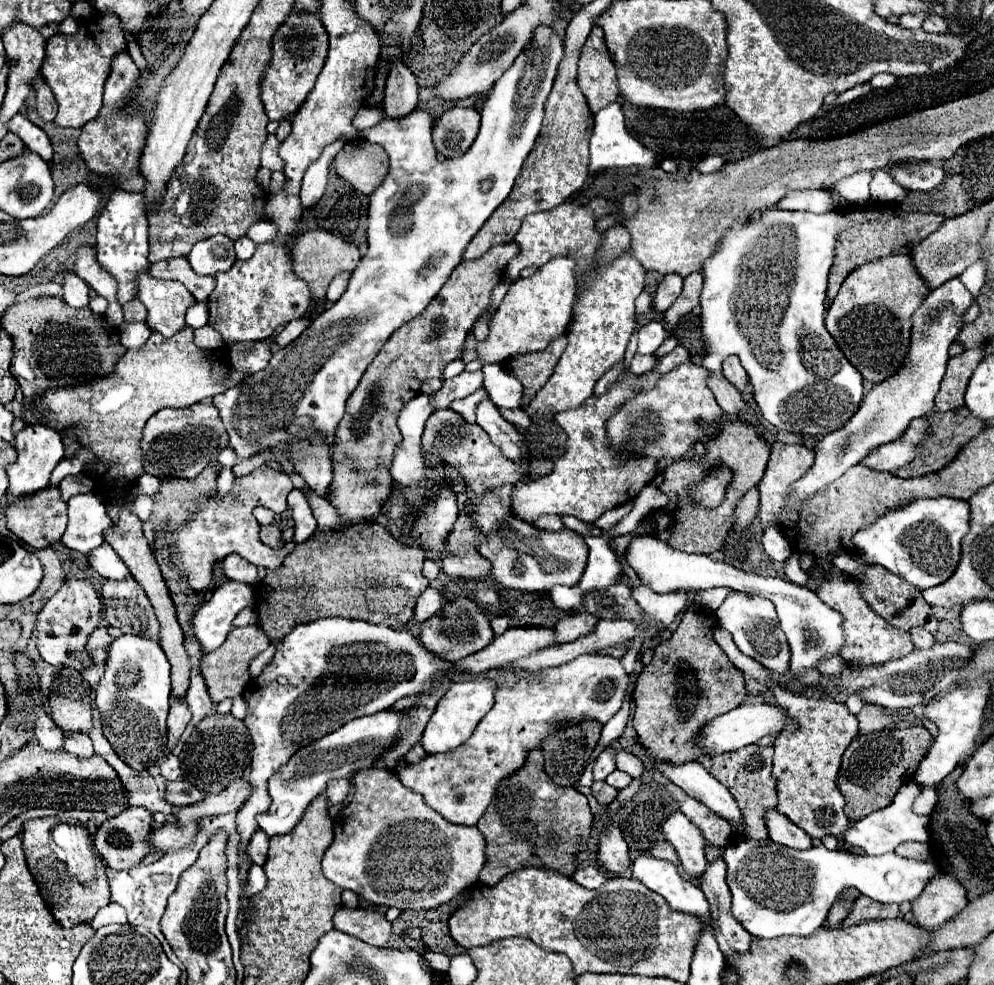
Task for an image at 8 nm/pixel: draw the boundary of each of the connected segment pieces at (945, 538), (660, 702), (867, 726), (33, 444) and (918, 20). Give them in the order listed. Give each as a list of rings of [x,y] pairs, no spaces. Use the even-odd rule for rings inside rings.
[[[917,498],[897,506],[873,524],[861,528],[851,540],[865,564],[879,564],[925,590],[943,584],[957,568],[961,538],[969,532],[969,504],[957,498]]]
[[[691,604],[683,614],[681,624],[653,650],[651,662],[635,680],[631,694],[635,702],[633,726],[639,742],[649,748],[657,760],[681,764],[683,760],[701,758],[701,748],[693,744],[693,736],[699,732],[701,724],[747,702],[745,678],[713,640],[717,624],[705,624],[709,616],[711,614],[699,604]]]
[[[865,704],[863,710],[857,714],[857,718],[859,718],[859,736],[879,732],[899,720],[889,708],[877,704]]]
[[[27,424],[23,430],[15,434],[15,450],[17,450],[17,462],[9,466],[9,494],[13,498],[31,496],[43,488],[49,486],[49,478],[53,468],[59,460],[65,458],[65,446],[61,440],[61,434],[45,424]]]
[[[919,12],[919,14],[905,14],[905,16],[899,18],[899,26],[909,28],[909,30],[915,30],[915,28],[921,28],[923,20],[925,20],[925,14],[923,12]]]

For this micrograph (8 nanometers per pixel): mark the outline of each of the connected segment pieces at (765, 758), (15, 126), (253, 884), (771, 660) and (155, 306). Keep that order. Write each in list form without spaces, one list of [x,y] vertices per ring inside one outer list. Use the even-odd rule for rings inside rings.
[[[745,746],[737,752],[725,754],[725,756],[711,756],[711,776],[715,776],[735,798],[743,824],[735,826],[731,824],[731,838],[729,842],[741,842],[741,840],[767,840],[769,832],[765,826],[765,812],[777,808],[777,780],[771,776],[773,766],[773,748],[757,748],[757,746]]]
[[[17,116],[15,120],[11,120],[9,130],[15,132],[31,152],[39,154],[45,162],[51,162],[53,148],[51,148],[51,142],[49,142],[49,136],[45,134],[45,130],[41,130],[39,126],[35,126],[33,122],[29,122],[23,116]]]
[[[251,864],[251,870],[249,870],[249,894],[253,896],[253,894],[261,892],[265,888],[265,884],[267,884],[267,876],[265,876],[263,868],[257,866],[257,864]]]
[[[731,592],[721,608],[715,612],[719,626],[733,634],[739,650],[751,658],[755,658],[765,668],[783,676],[789,670],[789,644],[785,634],[777,624],[777,614],[773,612],[773,602],[757,596],[745,596],[743,592]]]
[[[151,274],[141,276],[137,296],[147,308],[147,326],[165,338],[185,328],[185,314],[197,302],[181,282],[159,280]]]

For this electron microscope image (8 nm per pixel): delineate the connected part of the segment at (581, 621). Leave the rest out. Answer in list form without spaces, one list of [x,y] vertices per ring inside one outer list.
[[[579,612],[575,616],[567,616],[555,626],[557,642],[559,644],[573,642],[573,640],[577,640],[577,636],[585,636],[585,632],[591,632],[593,624],[597,624],[597,618],[589,616],[587,612]]]

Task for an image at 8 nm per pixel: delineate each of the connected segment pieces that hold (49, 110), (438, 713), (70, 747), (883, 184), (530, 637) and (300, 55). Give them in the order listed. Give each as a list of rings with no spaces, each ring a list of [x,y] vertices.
[[[39,76],[35,80],[35,92],[37,92],[37,112],[43,120],[55,120],[57,116],[57,102],[53,92],[49,90],[49,86],[43,82],[43,78]]]
[[[463,680],[461,684],[451,684],[425,726],[421,746],[429,754],[437,754],[451,752],[457,746],[465,744],[467,738],[473,734],[475,726],[479,724],[479,720],[493,708],[493,694],[495,694],[493,684],[485,684],[485,680]]]
[[[65,736],[65,750],[75,756],[81,756],[81,758],[95,756],[89,736]]]
[[[875,170],[871,180],[871,200],[875,202],[903,202],[909,190],[899,186],[885,170]]]
[[[541,626],[509,628],[501,636],[495,636],[495,640],[487,648],[483,648],[473,656],[467,656],[457,664],[465,664],[469,672],[485,672],[489,668],[507,666],[519,658],[527,658],[529,654],[555,644],[557,642],[551,628]]]
[[[293,10],[289,18],[281,24],[273,38],[273,58],[261,84],[261,100],[269,120],[289,118],[293,112],[301,108],[325,64],[327,44],[329,36],[321,20],[317,20],[317,16],[313,14],[301,14]]]

